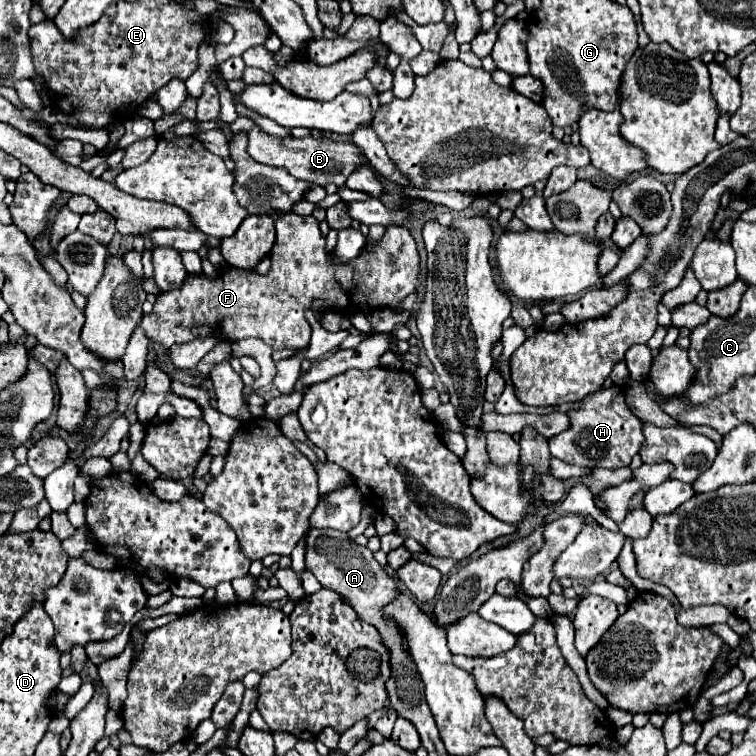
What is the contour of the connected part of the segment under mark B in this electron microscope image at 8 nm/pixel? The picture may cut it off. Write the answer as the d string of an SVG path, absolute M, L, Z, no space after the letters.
M258 125L246 131L248 135L248 153L254 161L272 165L272 167L282 167L286 169L294 179L310 181L314 185L326 187L328 183L334 183L336 187L342 187L350 173L358 167L368 163L362 155L362 149L354 141L334 141L330 137L270 137L264 133Z

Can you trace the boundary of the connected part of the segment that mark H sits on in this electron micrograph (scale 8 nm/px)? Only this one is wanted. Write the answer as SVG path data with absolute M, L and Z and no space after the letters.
M616 385L584 397L582 407L578 411L570 411L568 415L572 427L568 431L562 431L558 437L550 439L552 457L558 457L566 463L590 469L628 467L644 441L642 421L636 415L632 415L632 411L626 407L624 391Z

